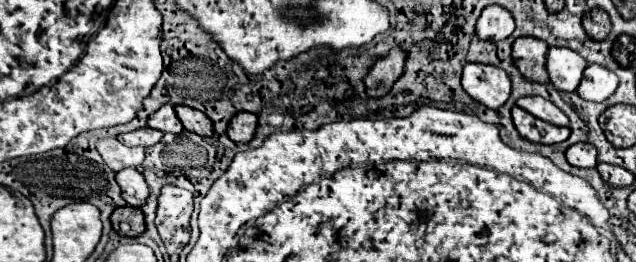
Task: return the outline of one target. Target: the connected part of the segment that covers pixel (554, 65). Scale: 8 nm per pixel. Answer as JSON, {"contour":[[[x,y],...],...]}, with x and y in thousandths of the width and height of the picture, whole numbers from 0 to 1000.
{"contour":[[[877,176],[862,183],[858,267],[874,344],[903,351],[906,328],[912,321],[912,298],[921,252],[925,252],[921,229],[896,183],[877,183]]]}

